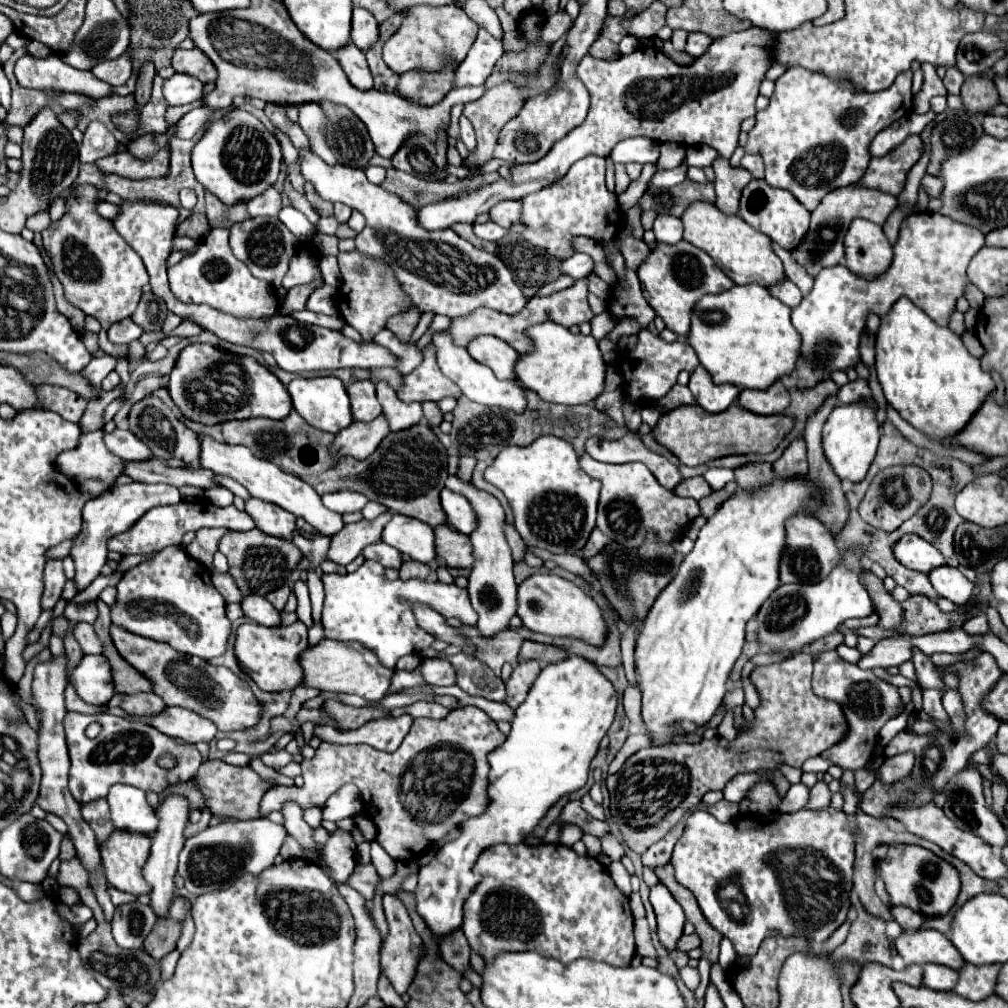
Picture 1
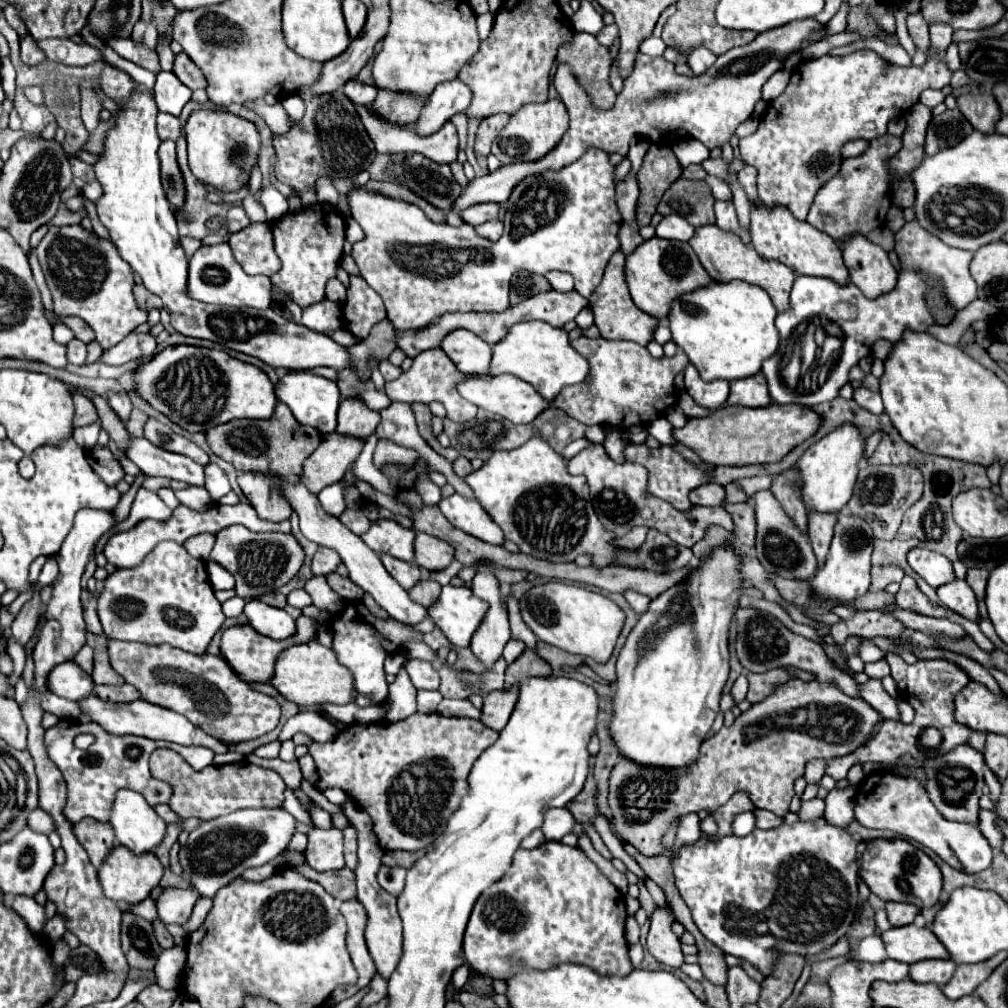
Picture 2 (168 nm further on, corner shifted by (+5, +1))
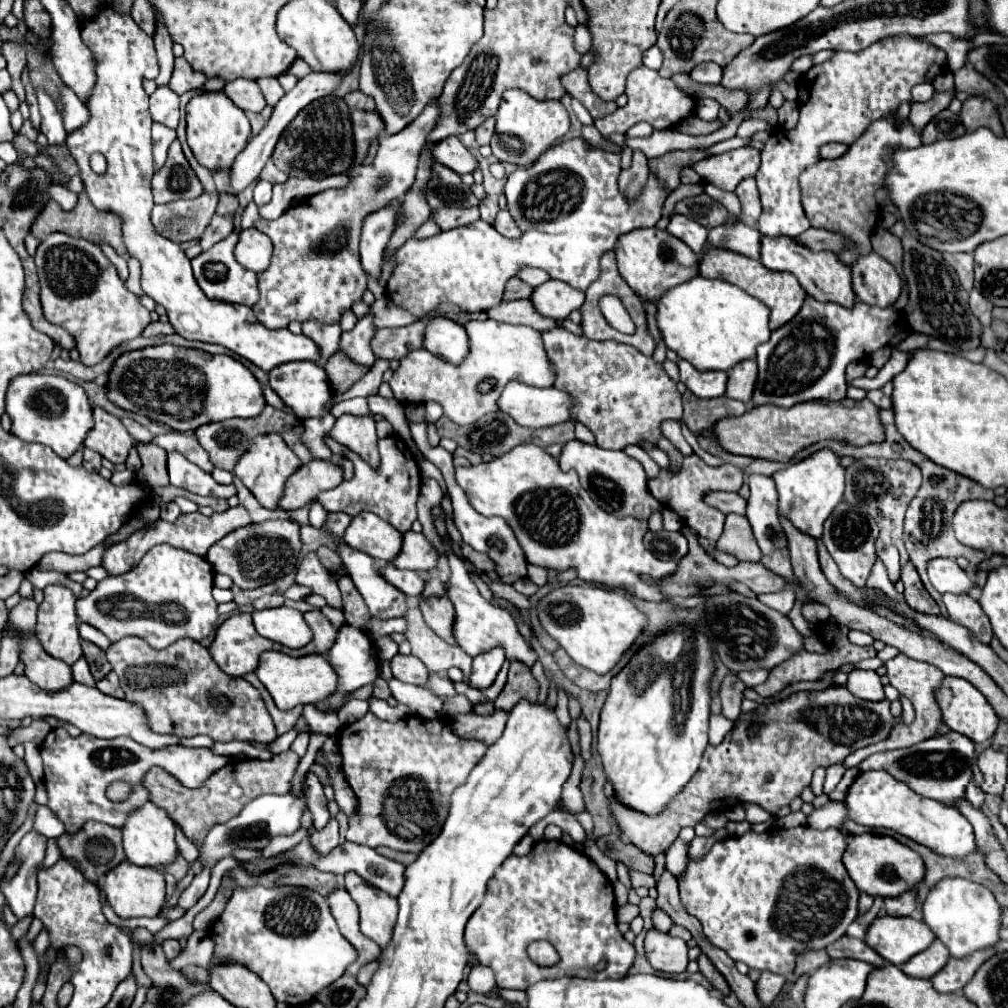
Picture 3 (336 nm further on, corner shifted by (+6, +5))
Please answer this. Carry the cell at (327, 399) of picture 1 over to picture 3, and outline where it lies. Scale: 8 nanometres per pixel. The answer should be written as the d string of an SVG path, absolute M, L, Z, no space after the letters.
M292 361L286 365L278 365L278 369L270 371L270 387L286 403L286 407L292 409L300 419L324 417L332 409L332 389L324 373L324 367L318 363L308 363L308 361L294 363Z

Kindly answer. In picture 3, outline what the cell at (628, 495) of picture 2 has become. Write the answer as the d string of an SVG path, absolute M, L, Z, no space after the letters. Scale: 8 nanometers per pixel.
M574 439L564 445L558 463L562 471L578 473L582 487L590 493L592 501L598 507L602 507L606 513L612 513L616 517L648 519L652 513L662 509L660 501L656 501L646 489L644 467L636 459L624 455L622 451L608 451L598 445L588 445L588 443Z

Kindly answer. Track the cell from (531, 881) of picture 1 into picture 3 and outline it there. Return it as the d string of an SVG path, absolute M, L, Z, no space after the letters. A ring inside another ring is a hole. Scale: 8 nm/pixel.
M538 841L532 851L524 857L512 855L506 861L506 879L490 879L484 903L472 913L466 925L466 947L478 959L478 963L488 965L496 973L498 987L506 989L526 989L534 981L544 977L594 977L594 979L622 979L634 963L636 951L628 943L616 925L616 897L612 883L600 871L600 867L588 859L584 853L566 845L564 841ZM532 941L550 941L560 955L560 961L552 967L540 967L528 957L528 945Z

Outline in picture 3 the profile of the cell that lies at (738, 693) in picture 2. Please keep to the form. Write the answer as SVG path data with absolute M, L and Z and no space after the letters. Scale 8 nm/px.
M758 669L758 671L742 671L742 679L746 683L746 687L756 687L758 683L766 681L766 673L764 669Z

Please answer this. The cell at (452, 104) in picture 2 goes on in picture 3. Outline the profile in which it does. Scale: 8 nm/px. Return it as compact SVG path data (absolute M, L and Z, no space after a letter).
M432 99L422 113L400 133L382 137L378 155L368 167L352 167L352 181L342 189L326 189L298 205L290 207L278 219L256 221L256 229L266 233L274 243L272 263L264 273L258 273L260 299L252 307L258 321L268 329L288 327L290 321L318 319L322 323L338 321L340 313L362 299L366 277L358 257L358 231L362 217L374 209L382 209L396 197L404 197L416 181L416 167L428 133L440 119L440 103Z

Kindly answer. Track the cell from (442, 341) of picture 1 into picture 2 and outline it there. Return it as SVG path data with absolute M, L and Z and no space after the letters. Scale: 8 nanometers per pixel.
M499 375L499 377L471 377L459 385L459 393L463 399L471 401L473 405L487 409L495 415L509 419L511 423L531 423L543 409L549 409L551 403L539 397L537 389L527 381L513 377L513 375Z

